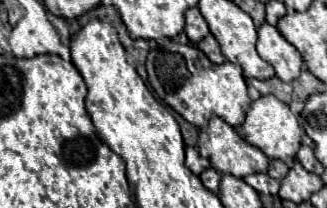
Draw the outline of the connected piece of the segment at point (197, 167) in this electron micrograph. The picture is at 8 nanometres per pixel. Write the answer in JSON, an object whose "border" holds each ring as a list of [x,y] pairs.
{"border":[[[185,148],[185,166],[187,166],[193,174],[197,174],[197,176],[199,176],[203,170],[211,168],[209,160],[207,160],[207,158],[201,158],[199,152],[197,152],[197,148]]]}

